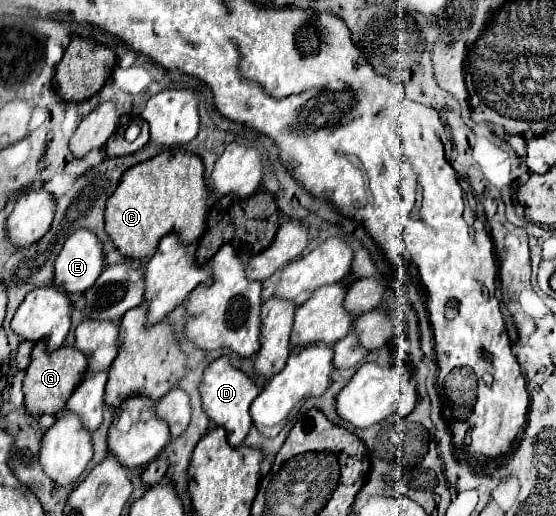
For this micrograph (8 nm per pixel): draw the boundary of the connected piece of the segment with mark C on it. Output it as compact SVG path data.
M162 151L156 157L138 163L130 167L122 179L112 197L106 203L106 233L112 237L114 245L120 249L120 253L132 257L132 259L142 259L142 257L152 257L156 253L156 247L160 239L172 231L180 235L184 243L194 243L198 241L204 231L206 231L206 217L208 217L208 187L204 183L204 165L200 155L188 153L188 151Z

